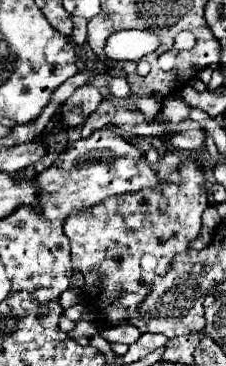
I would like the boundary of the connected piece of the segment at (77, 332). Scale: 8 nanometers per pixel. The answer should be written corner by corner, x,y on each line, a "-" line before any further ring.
79,320
77,324
75,324
75,328
71,330
71,332
67,332
71,338
77,338
77,336
85,336
85,338
91,338
93,334
97,332
97,328
95,328
95,324
93,322
87,322
87,320

